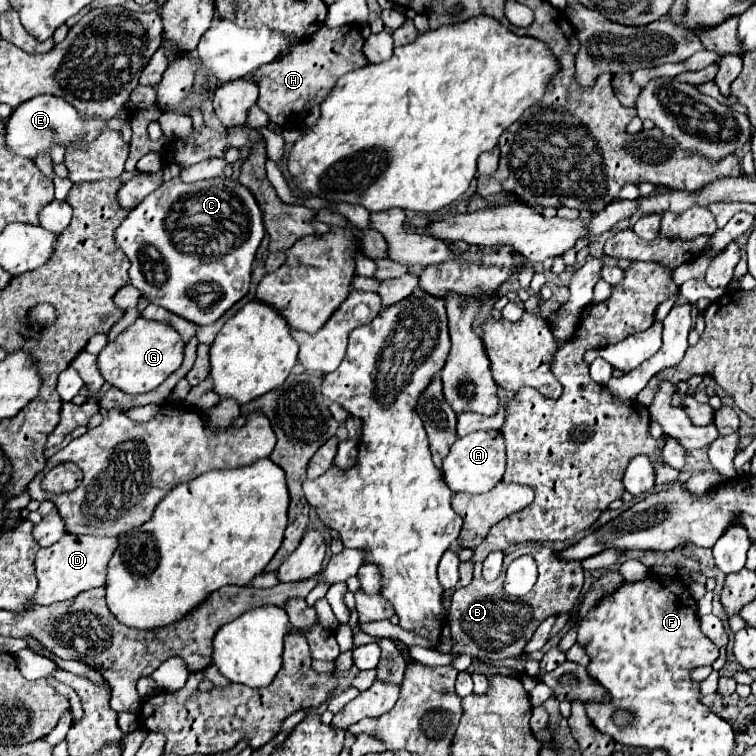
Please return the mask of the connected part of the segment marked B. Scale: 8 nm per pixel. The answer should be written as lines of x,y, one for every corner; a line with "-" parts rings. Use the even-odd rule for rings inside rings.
520,545
512,553
504,557
504,567
502,573
496,581
486,583
482,579
482,563
474,563
474,579
470,585
456,589
450,597
450,611
448,611
448,621
450,621
450,631
454,639
454,651
464,653
476,659
516,659
524,665
526,673
538,677
540,673
540,663
534,659
524,659
524,647
526,641
534,635
536,627
550,615
560,615
560,613
574,613
578,607
578,597
582,591
582,565
580,561
562,561
558,559
556,551
544,545
-
520,555
532,555
536,565
538,565
538,581
534,589
524,595
524,597
510,597
504,591
504,569
510,565

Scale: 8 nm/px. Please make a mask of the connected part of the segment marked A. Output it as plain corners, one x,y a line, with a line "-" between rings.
474,431
460,437
442,463
444,481
454,493
486,493
498,485
506,471
506,443
500,431

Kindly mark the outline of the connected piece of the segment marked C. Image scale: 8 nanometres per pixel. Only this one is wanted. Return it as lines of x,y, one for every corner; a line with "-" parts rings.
174,177
152,191
116,229
116,241
132,263
128,271
130,283
140,289
150,303
156,303
196,325
214,323
248,293
252,261
262,239
262,209
254,195
232,177
216,177
196,183
184,183
180,177

